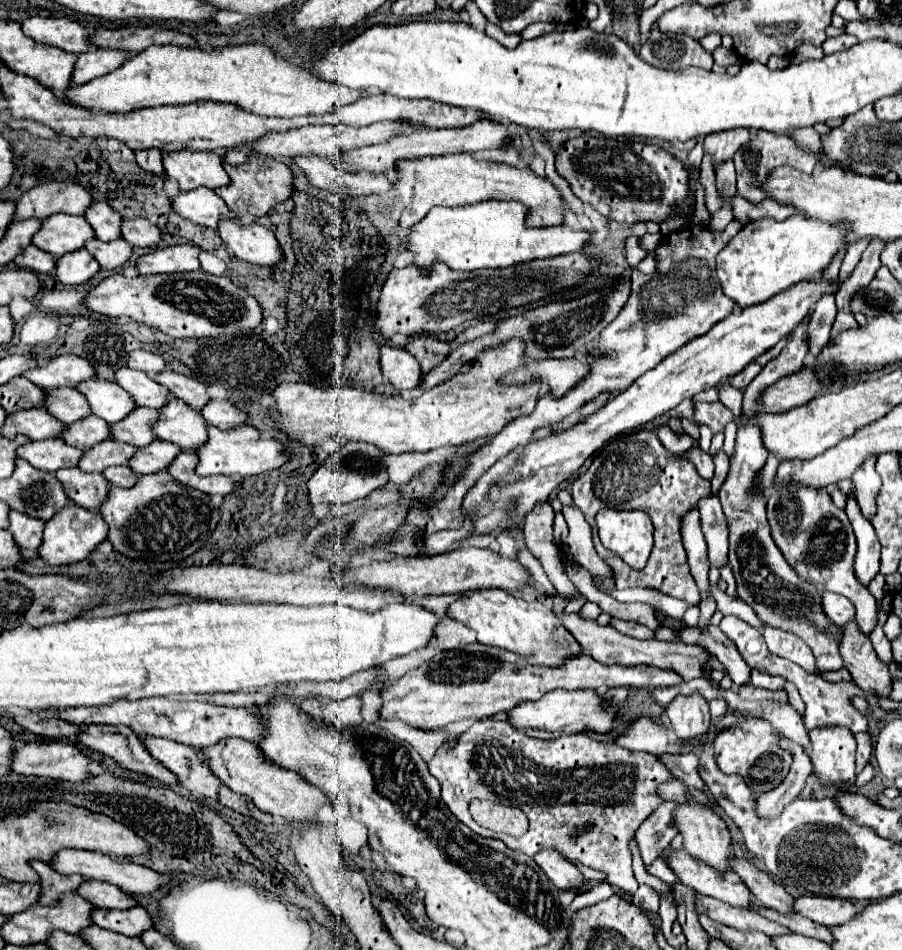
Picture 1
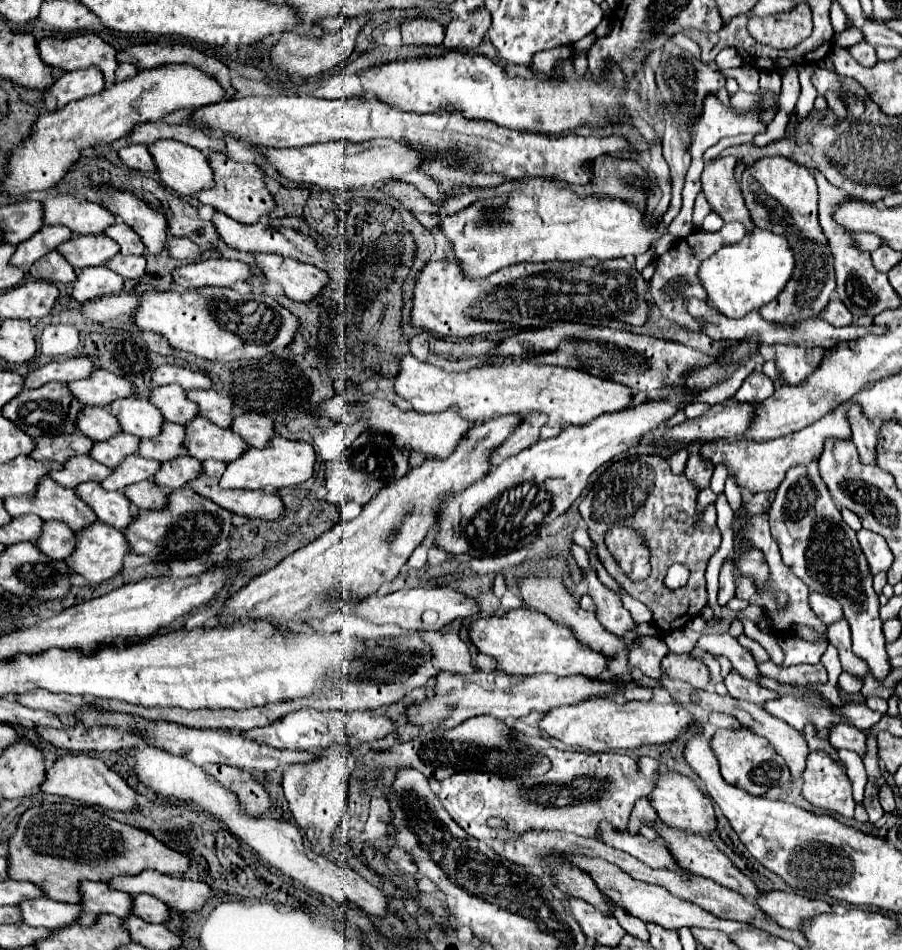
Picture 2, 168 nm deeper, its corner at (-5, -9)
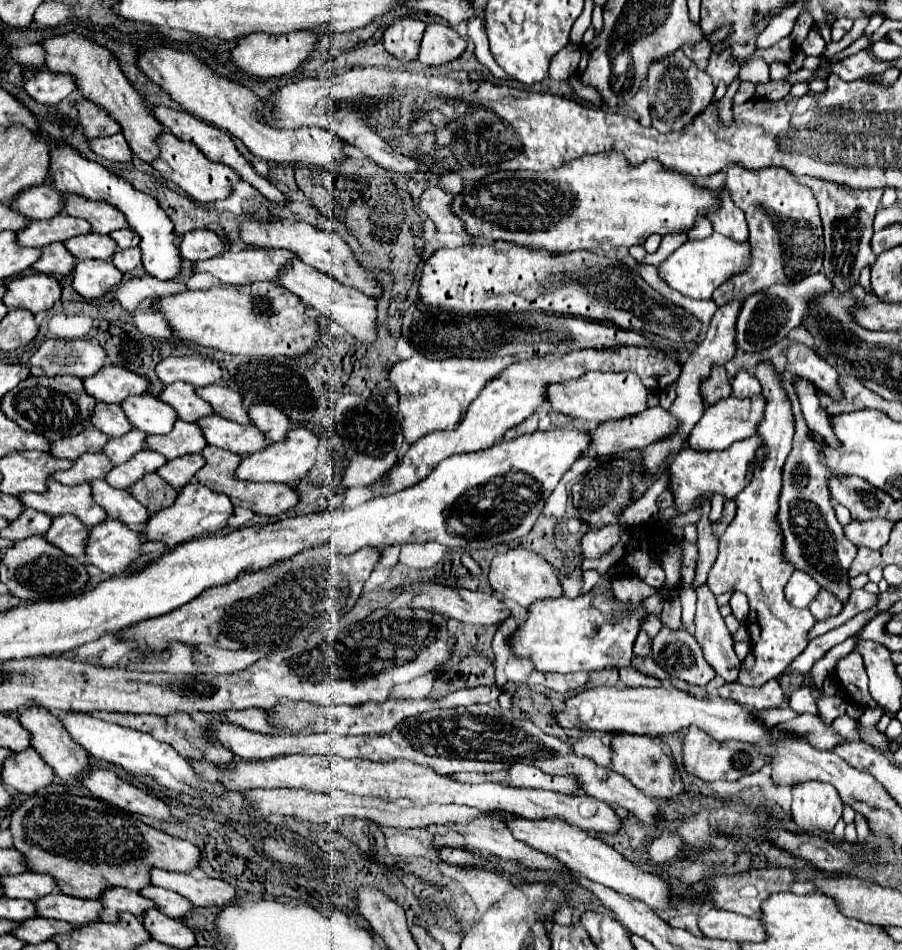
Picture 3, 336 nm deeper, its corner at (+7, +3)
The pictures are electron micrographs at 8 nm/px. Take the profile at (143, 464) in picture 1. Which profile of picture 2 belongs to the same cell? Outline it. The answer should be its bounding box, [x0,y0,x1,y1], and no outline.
[155,456,201,492]

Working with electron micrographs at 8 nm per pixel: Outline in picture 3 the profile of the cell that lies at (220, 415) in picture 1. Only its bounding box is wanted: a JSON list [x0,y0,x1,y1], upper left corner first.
[247,404,293,442]

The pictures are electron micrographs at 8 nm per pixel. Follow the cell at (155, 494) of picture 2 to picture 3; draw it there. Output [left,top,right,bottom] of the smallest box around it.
[129,474,177,514]

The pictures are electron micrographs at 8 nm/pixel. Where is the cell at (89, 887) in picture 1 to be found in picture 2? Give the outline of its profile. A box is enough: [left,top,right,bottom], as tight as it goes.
[133,894,169,924]

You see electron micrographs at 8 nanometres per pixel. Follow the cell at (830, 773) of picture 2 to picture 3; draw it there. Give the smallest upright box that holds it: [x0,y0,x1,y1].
[791,780,843,836]

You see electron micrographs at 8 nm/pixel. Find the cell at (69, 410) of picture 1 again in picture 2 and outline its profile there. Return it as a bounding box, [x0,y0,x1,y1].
[77,406,123,442]

